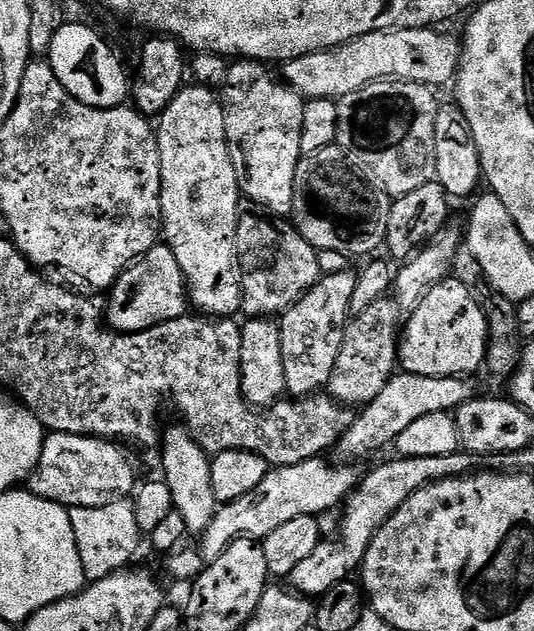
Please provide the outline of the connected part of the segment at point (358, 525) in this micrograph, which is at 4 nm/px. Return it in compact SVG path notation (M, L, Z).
M459 450L452 454L435 454L428 458L412 458L403 456L393 458L379 468L367 471L359 480L357 488L346 497L344 509L346 517L342 520L342 533L338 540L323 539L302 559L288 577L288 584L299 596L321 598L340 582L351 579L361 569L364 558L368 554L368 546L374 535L381 530L384 522L401 504L416 490L441 480L455 480L457 476L468 476L479 471L479 457L473 452Z

